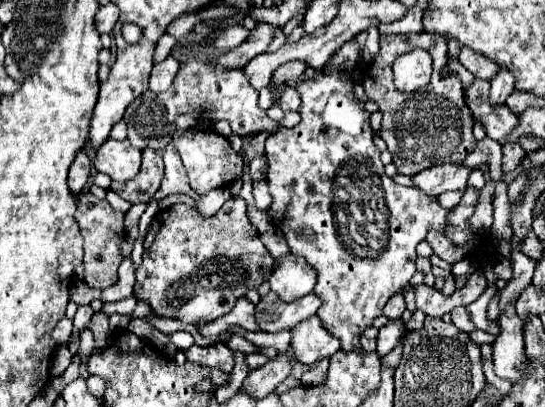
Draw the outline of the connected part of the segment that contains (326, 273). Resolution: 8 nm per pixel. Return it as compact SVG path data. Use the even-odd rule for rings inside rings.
M347 41L317 77L301 81L297 87L301 97L299 125L291 129L281 127L275 135L269 135L265 143L265 157L269 163L265 181L273 197L267 213L283 231L291 253L303 257L317 271L317 285L313 289L321 299L317 317L321 317L321 325L325 325L327 333L333 333L333 337L341 341L341 351L347 353L361 351L361 333L381 315L389 297L393 297L393 293L403 293L405 285L415 275L415 247L431 229L445 233L445 217L449 217L449 209L441 207L437 197L397 185L385 175L379 149L373 143L369 113L353 95L353 71L359 59L359 43ZM355 249L361 249L363 257L355 255Z

